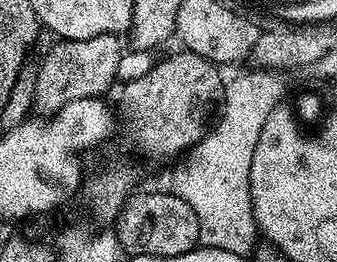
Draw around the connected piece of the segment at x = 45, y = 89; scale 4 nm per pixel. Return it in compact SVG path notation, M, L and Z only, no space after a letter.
M102 34L101 36L93 36L83 40L59 40L56 46L44 56L43 62L38 63L38 74L36 76L36 90L34 98L34 109L40 115L50 116L55 111L60 110L65 104L69 104L73 100L81 100L82 98L98 98L106 95L106 90L110 88L119 78L118 62L121 60L124 47L119 47L121 42L118 34Z

